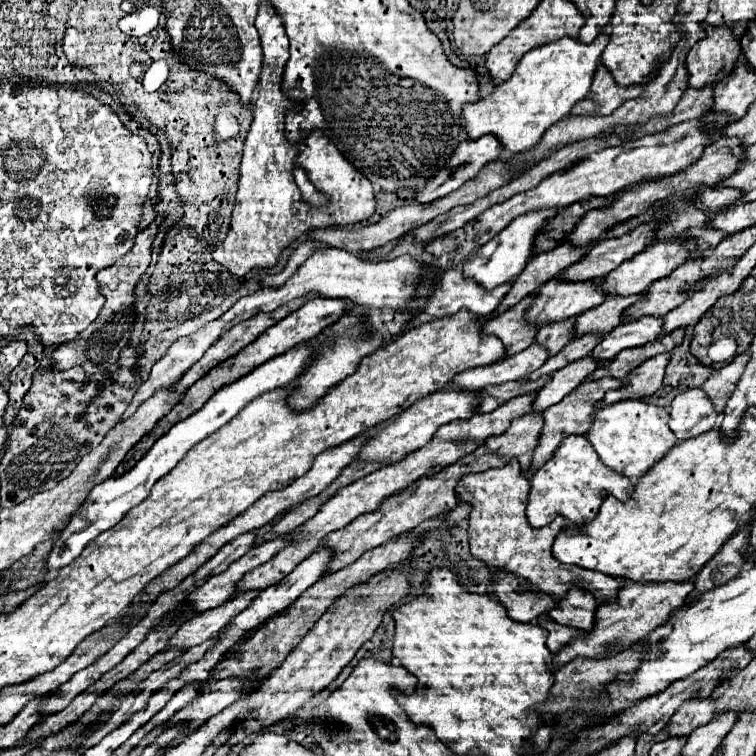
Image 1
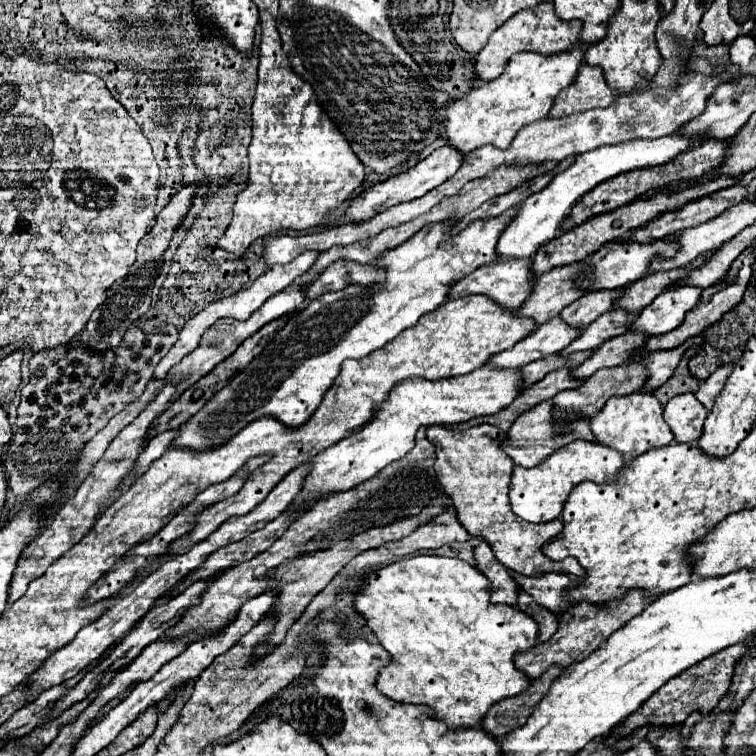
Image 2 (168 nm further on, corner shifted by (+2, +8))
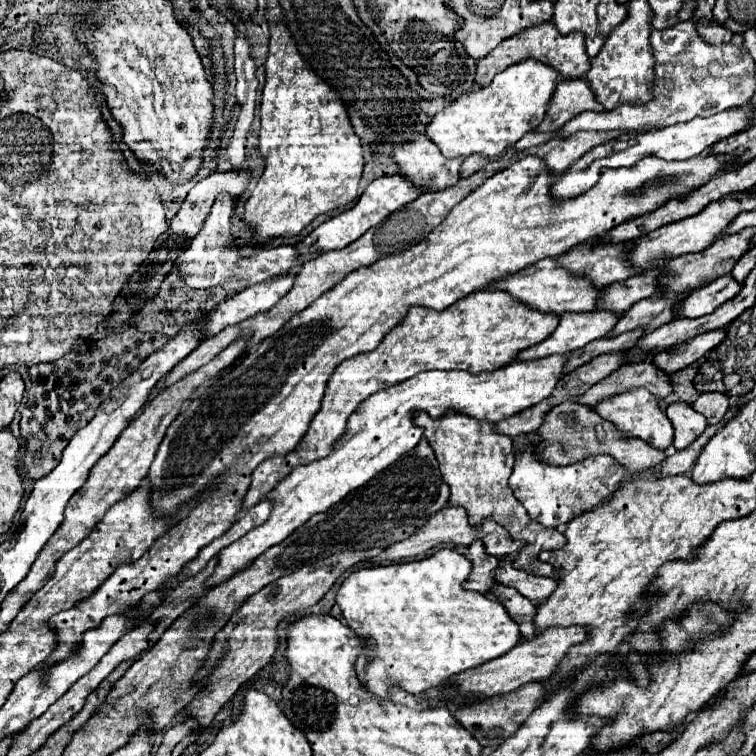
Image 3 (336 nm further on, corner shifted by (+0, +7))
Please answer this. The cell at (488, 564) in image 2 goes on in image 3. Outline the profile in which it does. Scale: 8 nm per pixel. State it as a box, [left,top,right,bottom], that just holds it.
[464,541,498,593]

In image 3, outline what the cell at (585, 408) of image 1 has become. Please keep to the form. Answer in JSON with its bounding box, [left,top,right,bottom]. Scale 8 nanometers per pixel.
[578,359,672,407]

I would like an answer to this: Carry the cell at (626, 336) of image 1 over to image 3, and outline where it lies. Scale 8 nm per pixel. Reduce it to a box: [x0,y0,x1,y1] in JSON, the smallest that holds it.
[676,273,742,317]

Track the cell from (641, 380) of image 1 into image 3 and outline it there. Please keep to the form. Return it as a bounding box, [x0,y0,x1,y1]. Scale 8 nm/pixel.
[654,329,726,375]

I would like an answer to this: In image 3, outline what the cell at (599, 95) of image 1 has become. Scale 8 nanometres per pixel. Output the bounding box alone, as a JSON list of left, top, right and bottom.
[536,79,604,133]

